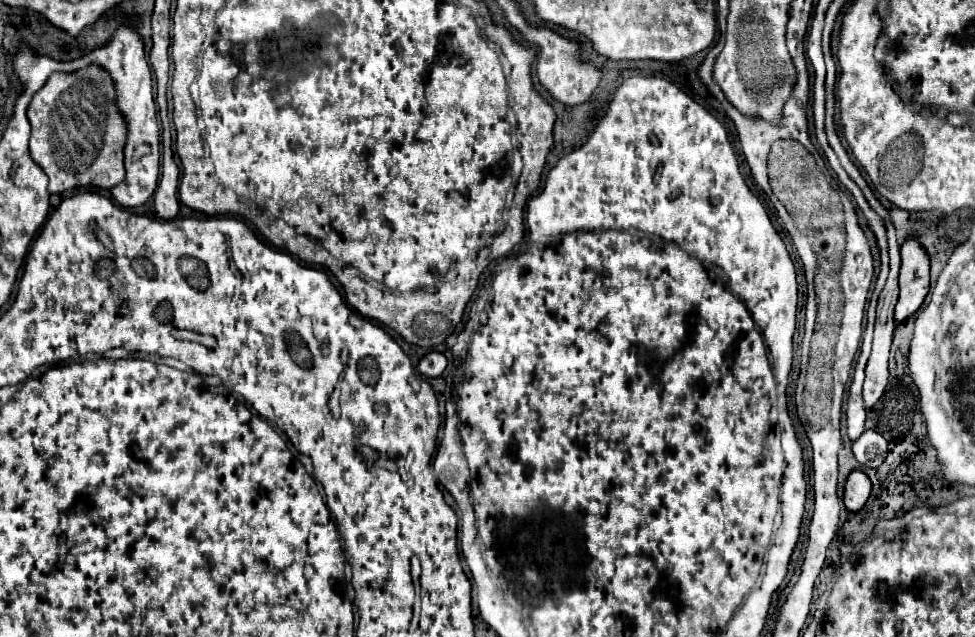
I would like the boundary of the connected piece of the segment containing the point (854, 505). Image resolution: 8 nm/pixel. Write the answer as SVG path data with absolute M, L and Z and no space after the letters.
M853 471L847 479L847 485L845 485L843 503L849 511L859 511L867 503L869 493L871 493L869 477L863 471Z

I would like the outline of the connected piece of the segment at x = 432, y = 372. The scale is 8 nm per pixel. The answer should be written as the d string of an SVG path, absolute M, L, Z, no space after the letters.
M431 351L431 353L427 353L427 355L419 361L417 371L419 371L419 375L423 375L423 377L439 377L445 367L447 367L445 355L443 355L443 353L437 353L437 351Z

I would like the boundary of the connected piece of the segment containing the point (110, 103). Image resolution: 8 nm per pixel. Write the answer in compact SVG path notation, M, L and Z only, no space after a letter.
M89 65L75 73L53 73L45 87L33 97L27 117L31 121L29 149L33 161L49 177L49 193L63 193L67 189L111 189L125 177L123 145L127 139L125 119L115 105L115 89L111 77L97 65Z

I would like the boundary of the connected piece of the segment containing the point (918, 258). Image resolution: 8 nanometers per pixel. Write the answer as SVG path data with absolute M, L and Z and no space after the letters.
M907 239L901 247L901 271L899 271L899 301L895 305L895 325L901 325L923 303L929 291L929 257L925 249L913 239Z

